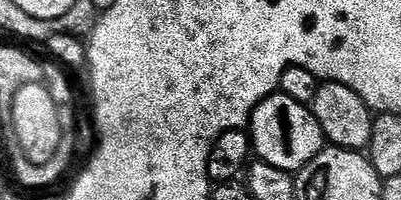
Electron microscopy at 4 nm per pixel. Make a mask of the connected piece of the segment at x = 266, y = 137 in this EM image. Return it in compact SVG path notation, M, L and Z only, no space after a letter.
M280 91L272 97L263 99L253 108L253 116L247 126L251 149L260 160L271 163L271 167L279 167L283 171L296 174L315 155L319 155L327 148L325 132L319 127L319 119L315 119L312 108L303 103L295 103Z

